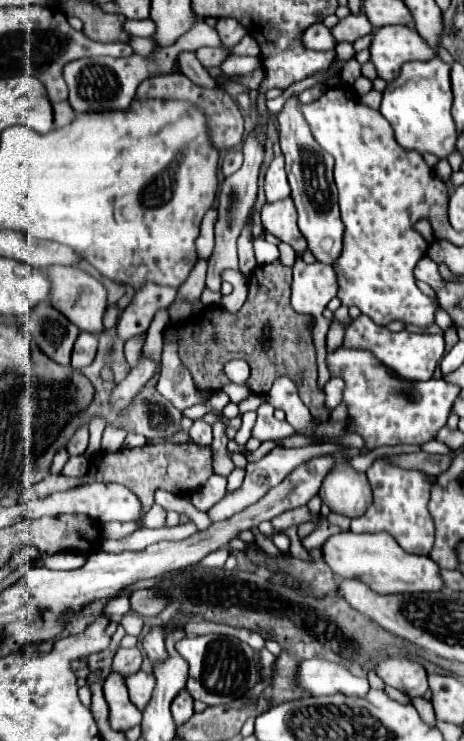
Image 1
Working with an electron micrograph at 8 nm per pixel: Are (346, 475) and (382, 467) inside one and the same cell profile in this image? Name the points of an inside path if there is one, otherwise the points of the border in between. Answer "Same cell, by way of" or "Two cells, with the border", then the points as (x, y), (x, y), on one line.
Two cells, with the border (350, 518), (363, 515), (372, 503), (372, 489), (370, 488), (366, 473)

